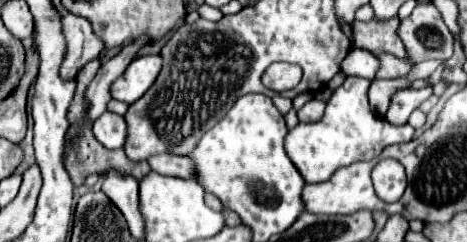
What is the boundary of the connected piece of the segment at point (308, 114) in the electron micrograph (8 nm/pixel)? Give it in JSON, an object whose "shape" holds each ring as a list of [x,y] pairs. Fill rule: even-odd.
{"shape":[[[309,100],[301,110],[299,110],[299,120],[301,122],[317,122],[324,114],[326,104],[319,100]]]}

